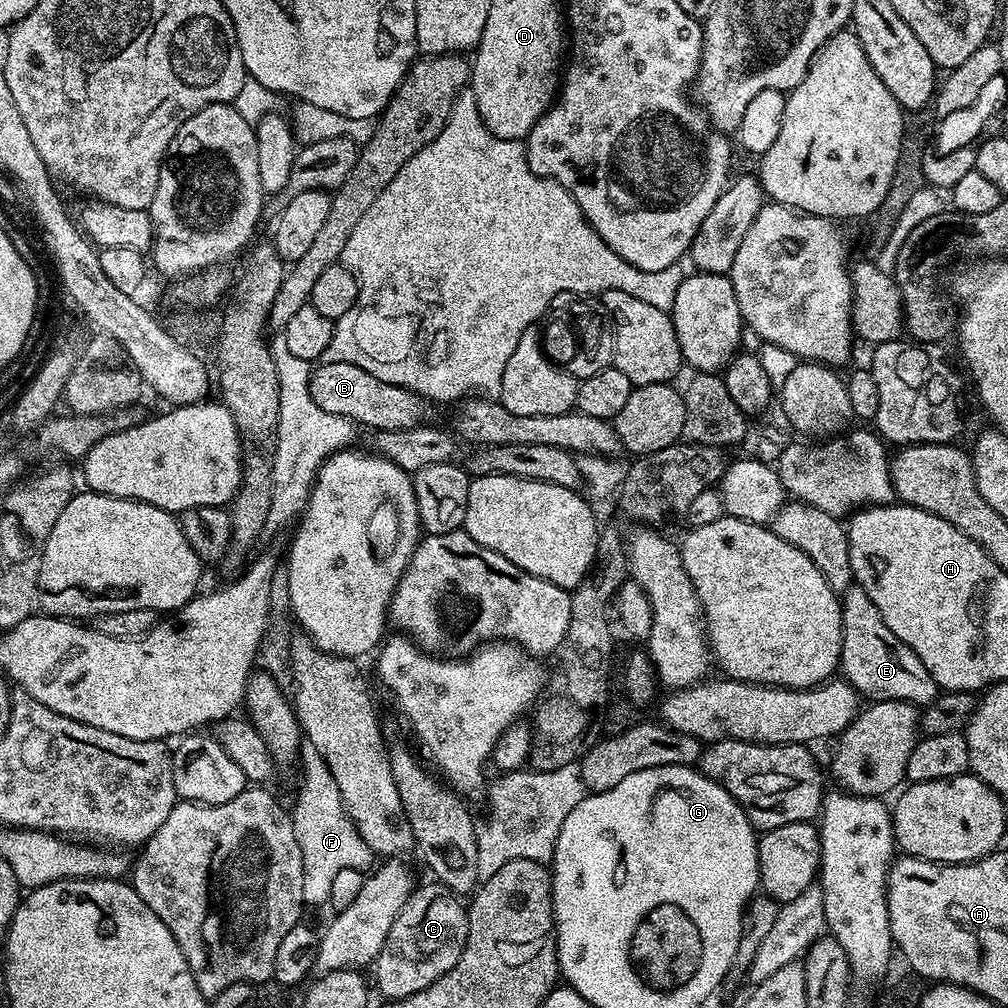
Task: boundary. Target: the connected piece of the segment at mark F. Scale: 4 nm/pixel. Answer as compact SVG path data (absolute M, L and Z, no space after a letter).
M307 740L300 745L299 764L300 786L290 815L295 838L298 840L298 846L302 848L303 900L309 907L324 906L328 904L335 875L343 868L365 871L366 866L374 860L374 853L366 846L345 810L338 782L334 782L334 776L326 766L325 759Z

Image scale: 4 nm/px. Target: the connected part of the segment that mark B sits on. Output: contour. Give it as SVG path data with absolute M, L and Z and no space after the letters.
M328 362L325 365L317 376L315 373L308 381L310 394L322 411L344 415L357 425L365 424L376 432L418 428L425 423L424 415L427 414L429 405L423 396L397 384L382 382L374 378L374 374L362 370L362 366L339 362Z

